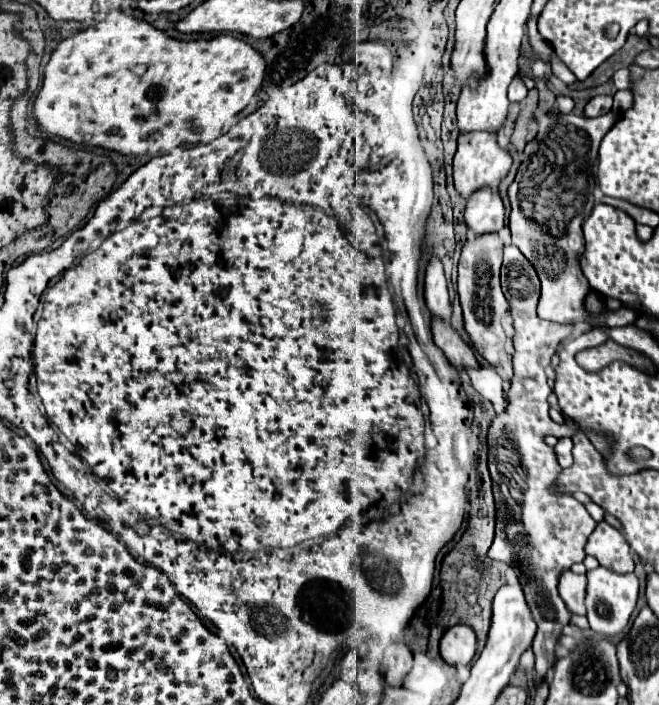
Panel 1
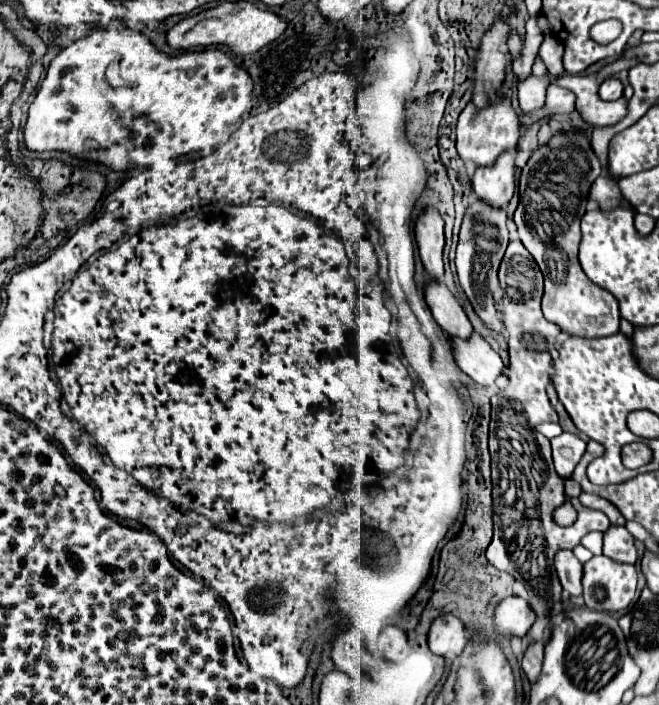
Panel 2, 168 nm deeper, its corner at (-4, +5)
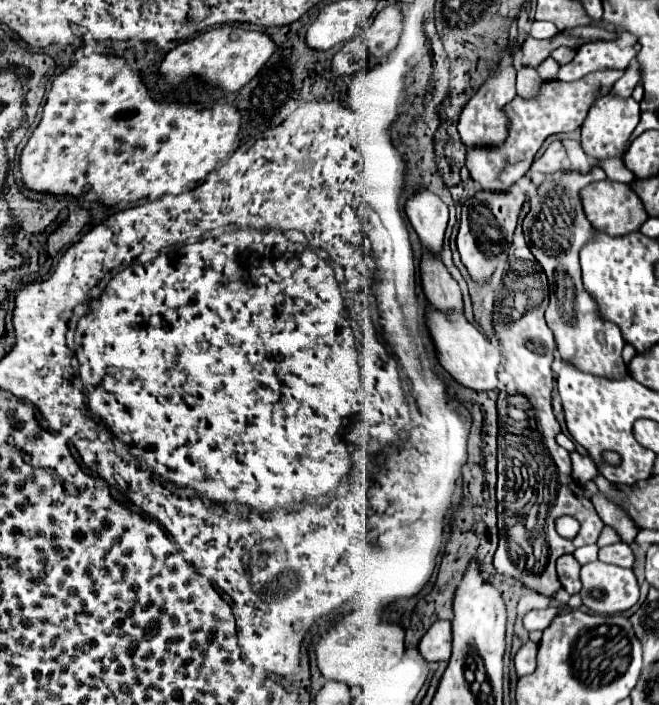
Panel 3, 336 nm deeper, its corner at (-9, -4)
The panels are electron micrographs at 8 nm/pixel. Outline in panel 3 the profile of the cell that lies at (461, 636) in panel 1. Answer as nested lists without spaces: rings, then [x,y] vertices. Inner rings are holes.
[[[437,621],[423,635],[419,651],[427,661],[449,661],[451,657],[451,621]]]

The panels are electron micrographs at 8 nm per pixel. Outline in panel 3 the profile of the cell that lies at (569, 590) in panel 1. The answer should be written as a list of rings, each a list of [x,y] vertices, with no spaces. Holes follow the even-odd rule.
[[[563,555],[557,559],[557,575],[563,585],[563,589],[569,595],[575,595],[581,591],[581,579],[579,579],[579,569],[581,565],[573,555]]]

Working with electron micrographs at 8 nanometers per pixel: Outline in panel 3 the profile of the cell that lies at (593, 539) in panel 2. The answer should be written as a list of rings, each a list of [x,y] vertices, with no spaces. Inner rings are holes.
[[[605,527],[603,529],[603,533],[599,535],[599,539],[597,539],[597,547],[601,549],[601,547],[605,547],[605,545],[611,545],[611,543],[617,543],[619,541],[619,535],[611,529],[611,527]]]

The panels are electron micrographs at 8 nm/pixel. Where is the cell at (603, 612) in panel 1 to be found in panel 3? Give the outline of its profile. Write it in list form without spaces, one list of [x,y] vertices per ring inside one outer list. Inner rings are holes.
[[[593,561],[581,567],[583,605],[599,615],[617,615],[639,601],[637,577],[631,569]]]

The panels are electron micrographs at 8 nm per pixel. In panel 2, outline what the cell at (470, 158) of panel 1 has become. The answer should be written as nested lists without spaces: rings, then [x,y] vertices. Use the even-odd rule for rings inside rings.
[[[506,96],[490,100],[484,108],[476,108],[472,102],[468,102],[466,108],[460,112],[456,124],[456,148],[460,158],[472,166],[492,166],[496,156],[500,156],[500,152],[514,148],[518,144],[518,138],[520,138],[520,122],[510,104],[510,98]]]

